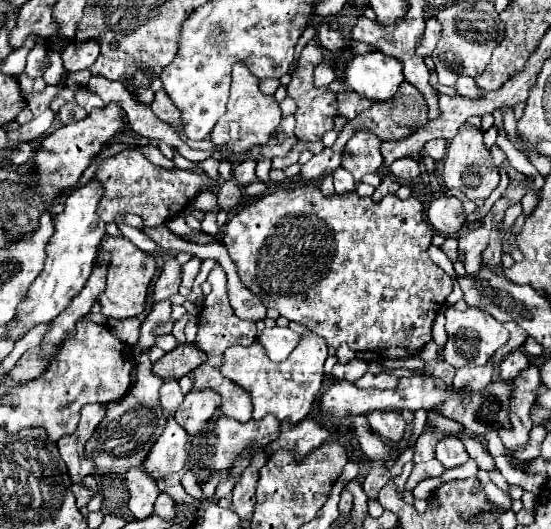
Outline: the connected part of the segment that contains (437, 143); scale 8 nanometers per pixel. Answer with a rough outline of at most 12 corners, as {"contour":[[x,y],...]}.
{"contour":[[430,140],[424,150],[430,158],[442,160],[448,140]]}

